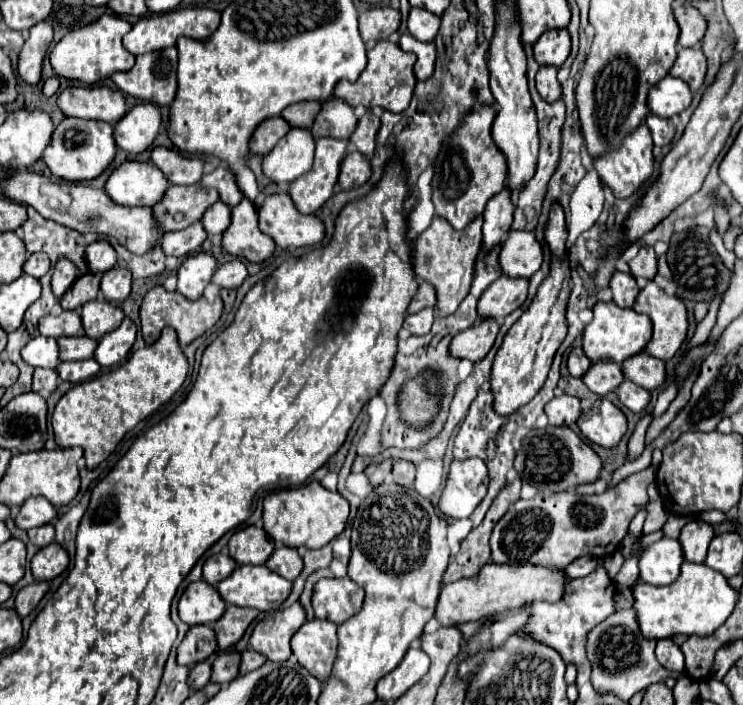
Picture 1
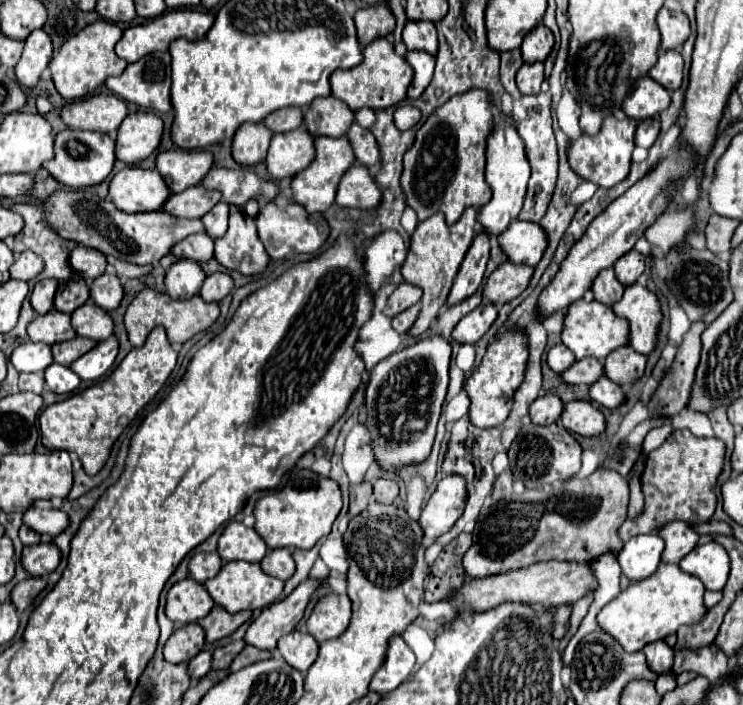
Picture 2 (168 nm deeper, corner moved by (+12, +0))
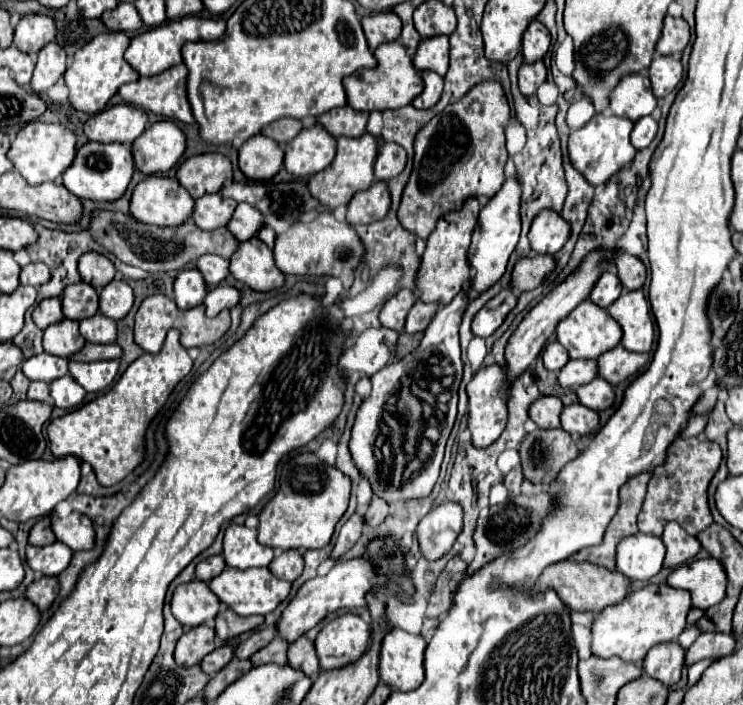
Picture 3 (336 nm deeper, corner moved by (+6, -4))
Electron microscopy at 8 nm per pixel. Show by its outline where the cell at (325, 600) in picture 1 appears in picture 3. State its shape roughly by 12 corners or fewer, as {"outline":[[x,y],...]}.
{"outline":[[358,614],[328,622],[316,636],[320,668],[360,658],[370,624]]}

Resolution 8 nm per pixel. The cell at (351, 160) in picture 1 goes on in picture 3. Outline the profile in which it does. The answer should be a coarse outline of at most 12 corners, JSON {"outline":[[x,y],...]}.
{"outline":[[386,182],[352,196],[348,224],[382,220],[390,210]]}

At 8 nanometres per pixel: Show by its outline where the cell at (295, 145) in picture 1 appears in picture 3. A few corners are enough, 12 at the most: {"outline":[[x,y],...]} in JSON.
{"outline":[[322,128],[302,130],[284,148],[292,176],[322,172],[336,140]]}

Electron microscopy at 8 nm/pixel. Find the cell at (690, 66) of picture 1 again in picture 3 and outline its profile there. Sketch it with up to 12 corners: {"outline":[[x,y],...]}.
{"outline":[[658,56],[648,68],[654,96],[664,98],[682,80],[674,56]]}

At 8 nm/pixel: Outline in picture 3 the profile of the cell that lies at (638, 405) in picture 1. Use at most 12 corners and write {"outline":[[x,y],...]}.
{"outline":[[604,378],[576,390],[592,410],[612,408],[616,394]]}

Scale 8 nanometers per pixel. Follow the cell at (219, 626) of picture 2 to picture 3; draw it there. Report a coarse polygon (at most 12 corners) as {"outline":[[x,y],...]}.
{"outline":[[228,608],[216,616],[216,636],[224,642],[258,628],[264,616],[242,618]]}

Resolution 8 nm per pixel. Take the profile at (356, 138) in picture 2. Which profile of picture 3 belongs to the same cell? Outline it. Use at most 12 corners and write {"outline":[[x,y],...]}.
{"outline":[[380,142],[374,180],[390,180],[406,166],[406,150]]}

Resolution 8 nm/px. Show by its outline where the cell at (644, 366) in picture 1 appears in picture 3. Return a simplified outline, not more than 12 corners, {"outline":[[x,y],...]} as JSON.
{"outline":[[616,346],[598,358],[598,372],[612,386],[638,376],[648,354]]}

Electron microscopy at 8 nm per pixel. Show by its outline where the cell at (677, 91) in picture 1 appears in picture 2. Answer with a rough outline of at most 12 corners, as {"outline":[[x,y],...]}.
{"outline":[[644,76],[622,102],[634,120],[652,118],[670,104],[670,94]]}

